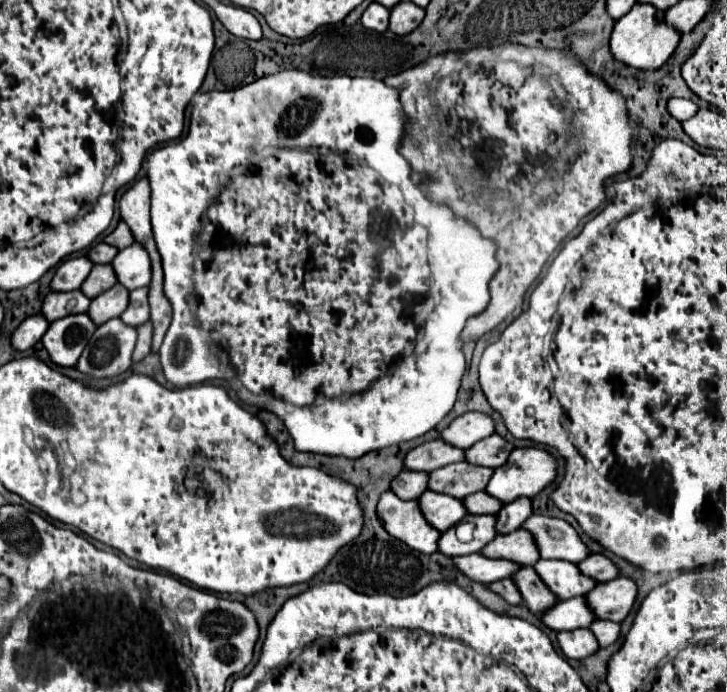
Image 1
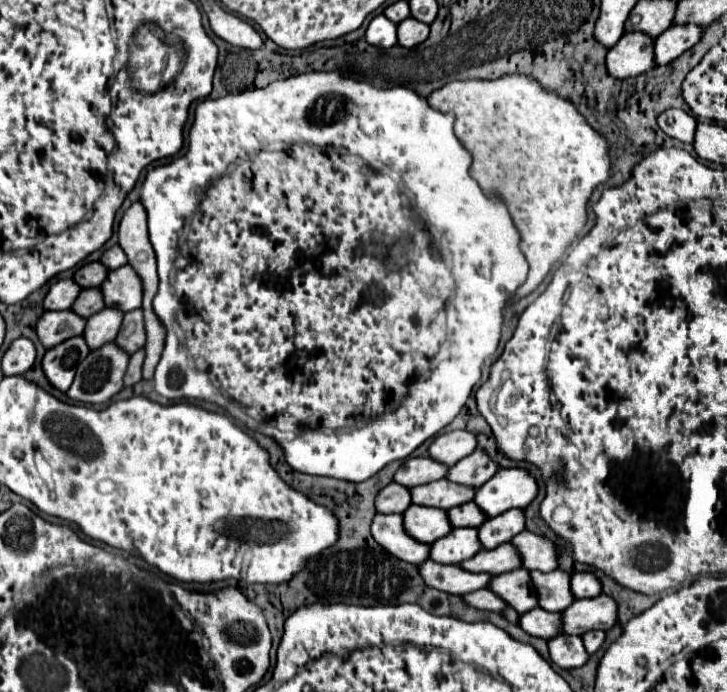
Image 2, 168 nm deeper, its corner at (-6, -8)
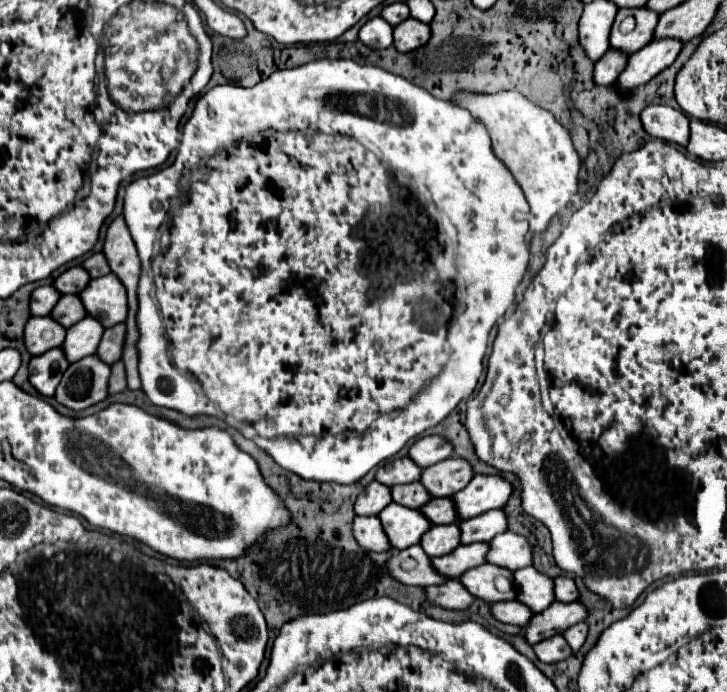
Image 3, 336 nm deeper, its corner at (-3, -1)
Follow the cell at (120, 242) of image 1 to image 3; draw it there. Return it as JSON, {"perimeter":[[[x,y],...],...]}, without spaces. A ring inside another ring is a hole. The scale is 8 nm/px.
{"perimeter":[[[97,252],[97,254],[89,256],[89,258],[83,262],[83,268],[91,274],[91,278],[99,278],[99,276],[103,276],[103,274],[109,274],[109,270],[111,270],[103,252]]]}

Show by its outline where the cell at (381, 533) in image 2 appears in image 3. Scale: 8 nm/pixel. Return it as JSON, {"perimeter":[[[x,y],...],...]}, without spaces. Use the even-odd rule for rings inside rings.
{"perimeter":[[[357,516],[353,522],[353,532],[359,544],[373,552],[387,552],[391,550],[391,542],[383,530],[379,516]]]}

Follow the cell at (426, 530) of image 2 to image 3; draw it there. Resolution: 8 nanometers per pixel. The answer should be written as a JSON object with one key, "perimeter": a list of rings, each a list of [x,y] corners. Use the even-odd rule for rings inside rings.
{"perimeter":[[[391,502],[387,508],[383,508],[379,518],[383,520],[383,528],[387,528],[387,536],[397,550],[417,544],[421,536],[431,528],[431,522],[421,510],[405,508],[397,502]]]}

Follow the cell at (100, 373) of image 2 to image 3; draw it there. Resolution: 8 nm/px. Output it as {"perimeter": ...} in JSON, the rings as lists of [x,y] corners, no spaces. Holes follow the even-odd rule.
{"perimeter":[[[97,354],[85,356],[83,360],[73,362],[65,374],[61,384],[57,386],[55,398],[73,410],[89,408],[107,398],[107,382],[111,376],[111,366],[105,364]]]}

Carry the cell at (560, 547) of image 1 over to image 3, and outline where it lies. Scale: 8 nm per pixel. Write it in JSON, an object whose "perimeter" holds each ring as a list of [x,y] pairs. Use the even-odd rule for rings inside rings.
{"perimeter":[[[503,532],[499,536],[495,536],[495,540],[489,542],[491,544],[491,552],[487,562],[509,568],[509,570],[519,570],[525,566],[533,564],[533,548],[529,544],[529,540],[525,536],[519,536],[515,532]]]}

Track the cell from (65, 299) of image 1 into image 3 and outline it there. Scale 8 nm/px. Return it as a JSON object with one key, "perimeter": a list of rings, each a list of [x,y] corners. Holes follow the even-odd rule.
{"perimeter":[[[31,316],[31,320],[25,326],[25,344],[27,350],[33,356],[37,356],[51,348],[61,346],[65,334],[67,328],[53,320],[51,316]]]}

